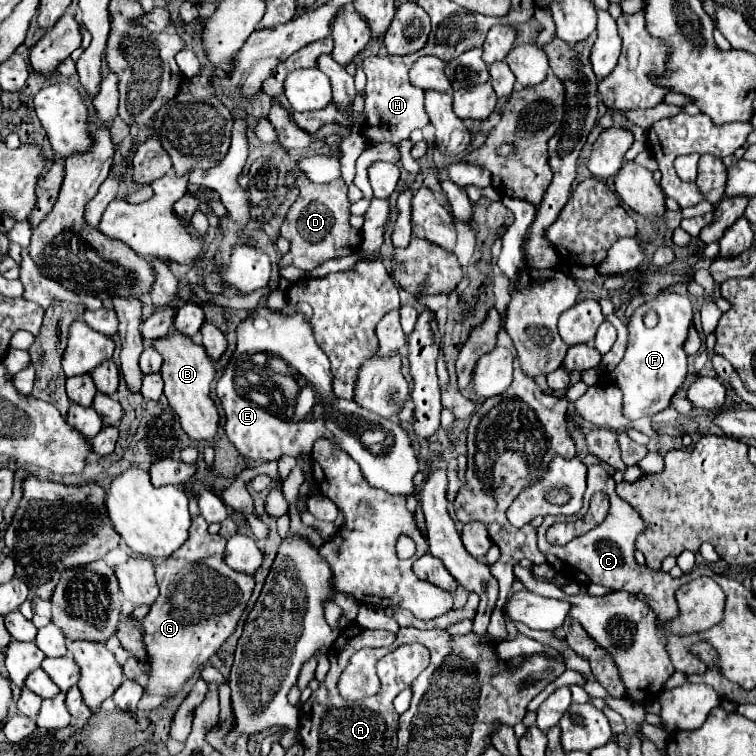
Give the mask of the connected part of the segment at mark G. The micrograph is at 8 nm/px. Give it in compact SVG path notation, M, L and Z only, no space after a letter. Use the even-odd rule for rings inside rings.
M196 516L192 518L190 536L188 540L166 560L162 560L156 566L156 580L160 588L158 600L152 604L150 612L146 614L142 622L142 638L146 646L146 686L144 690L148 694L158 694L162 698L174 698L184 684L192 678L192 674L218 652L218 648L224 644L224 640L236 630L236 624L246 610L246 604L250 600L250 594L254 590L254 578L248 574L234 572L224 562L224 544L226 540L216 534L212 536L208 532L208 524L204 518Z

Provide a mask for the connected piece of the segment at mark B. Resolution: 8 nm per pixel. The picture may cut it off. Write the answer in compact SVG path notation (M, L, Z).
M176 332L172 336L164 336L154 342L156 350L164 358L162 364L162 378L164 378L164 394L170 402L170 408L178 414L180 424L184 432L194 440L194 442L206 442L218 434L218 422L220 414L210 398L210 386L216 376L214 362L208 358L206 350L196 344L192 338Z

